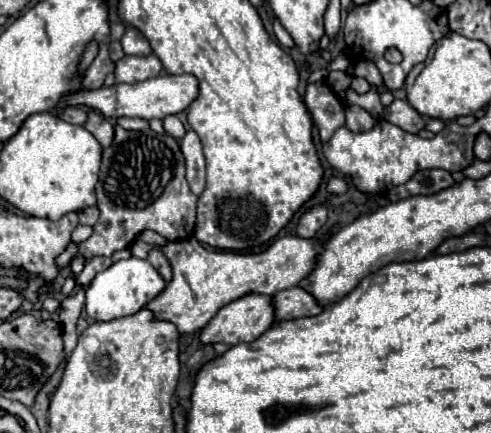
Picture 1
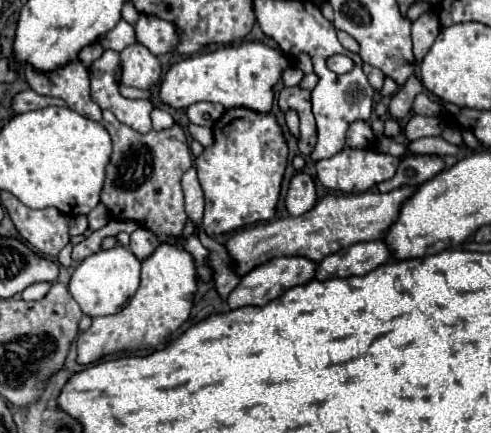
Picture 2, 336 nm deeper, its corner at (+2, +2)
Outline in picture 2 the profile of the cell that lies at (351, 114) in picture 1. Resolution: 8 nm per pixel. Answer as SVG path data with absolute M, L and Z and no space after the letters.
M354 121L346 133L348 147L370 147L374 143L372 127L366 121Z

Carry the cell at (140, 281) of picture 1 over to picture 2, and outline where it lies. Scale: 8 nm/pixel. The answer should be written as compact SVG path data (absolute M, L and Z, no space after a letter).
M116 245L112 249L106 249L106 251L102 249L94 255L86 257L74 269L68 287L72 287L72 297L80 305L84 315L90 315L90 317L114 315L114 313L122 311L134 297L134 293L140 285L140 269L142 269L142 263L138 261L138 257L130 249Z

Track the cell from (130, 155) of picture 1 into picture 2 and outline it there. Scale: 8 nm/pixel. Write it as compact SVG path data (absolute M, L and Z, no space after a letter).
M104 111L102 115L102 125L110 133L114 145L106 165L106 179L100 197L110 219L136 221L140 227L152 231L160 241L166 241L170 235L178 237L188 219L180 179L192 167L192 155L184 129L176 123L166 131L138 133L120 123L110 111Z

